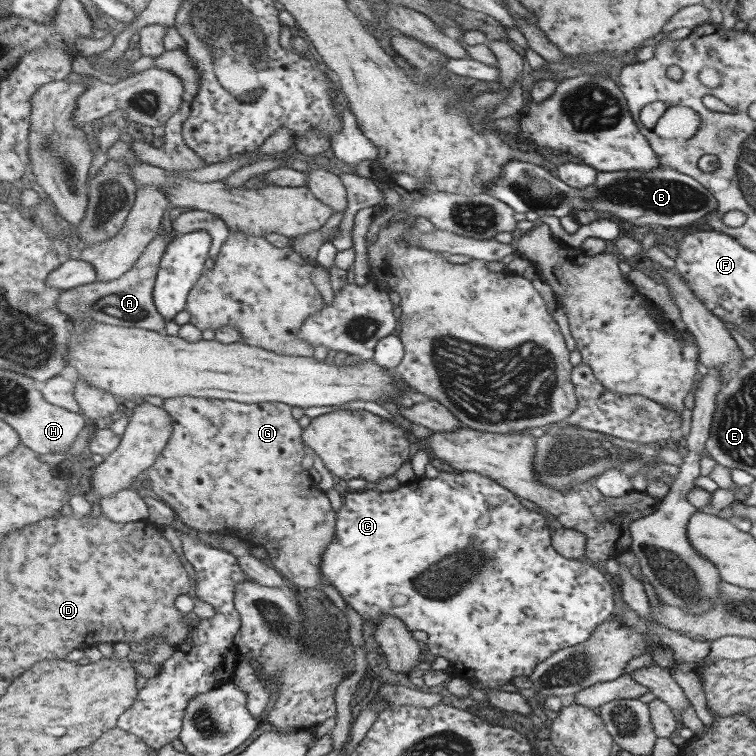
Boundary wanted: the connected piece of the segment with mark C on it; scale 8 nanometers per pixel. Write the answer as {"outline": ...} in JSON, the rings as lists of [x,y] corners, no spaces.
{"outline":[[[465,471],[465,474],[449,474],[449,472],[440,472],[435,479],[417,479],[411,483],[400,484],[398,489],[389,492],[377,491],[377,489],[371,489],[367,491],[355,491],[352,494],[346,494],[344,496],[344,504],[336,513],[338,521],[336,524],[336,538],[333,539],[333,542],[328,546],[328,550],[324,552],[323,564],[322,564],[322,576],[324,577],[325,582],[329,582],[339,593],[340,596],[361,616],[362,620],[368,620],[368,622],[373,622],[377,627],[378,622],[382,620],[386,614],[391,616],[396,616],[404,621],[408,625],[409,630],[412,630],[414,633],[416,631],[424,631],[428,635],[428,654],[433,656],[442,656],[443,658],[449,661],[449,666],[454,669],[454,674],[461,676],[465,679],[469,679],[474,686],[473,693],[469,695],[469,700],[473,699],[477,702],[483,702],[489,700],[489,692],[493,692],[493,689],[499,689],[501,684],[511,683],[513,678],[517,676],[526,676],[530,677],[536,670],[537,666],[541,663],[544,663],[545,660],[551,658],[556,652],[563,650],[564,648],[569,648],[577,646],[578,644],[583,644],[587,642],[593,632],[596,630],[597,626],[600,626],[606,619],[609,618],[609,614],[613,612],[613,588],[607,584],[605,576],[593,568],[587,562],[580,562],[578,559],[573,560],[569,557],[563,556],[561,553],[556,551],[554,546],[551,546],[551,530],[549,527],[552,525],[543,515],[537,514],[537,511],[533,511],[530,508],[530,505],[522,500],[515,493],[511,492],[508,488],[505,488],[497,480],[493,480],[488,476],[483,476],[479,472]]]}

